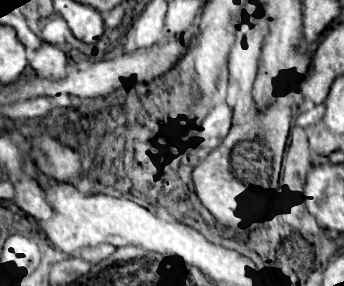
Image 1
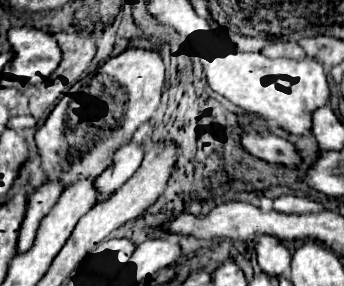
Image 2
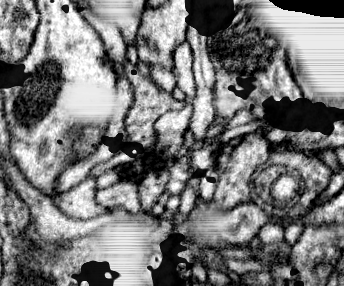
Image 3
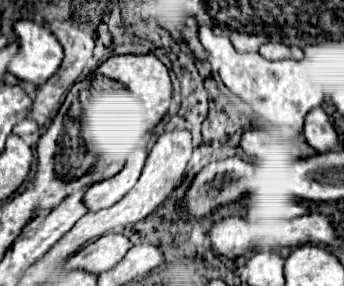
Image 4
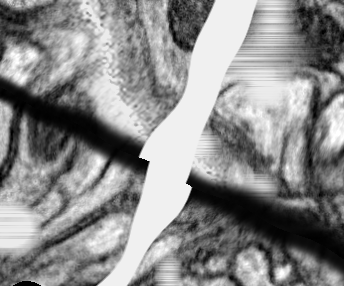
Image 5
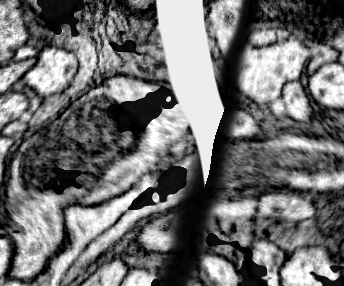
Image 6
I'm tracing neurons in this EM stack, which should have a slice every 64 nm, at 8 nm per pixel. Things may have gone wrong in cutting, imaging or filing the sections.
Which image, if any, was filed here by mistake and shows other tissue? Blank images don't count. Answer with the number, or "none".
3

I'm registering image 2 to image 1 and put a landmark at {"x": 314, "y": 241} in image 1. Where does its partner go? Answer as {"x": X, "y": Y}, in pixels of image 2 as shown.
{"x": 68, "y": 28}

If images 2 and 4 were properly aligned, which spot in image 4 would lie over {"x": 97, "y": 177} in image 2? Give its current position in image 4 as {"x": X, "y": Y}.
{"x": 107, "y": 176}

